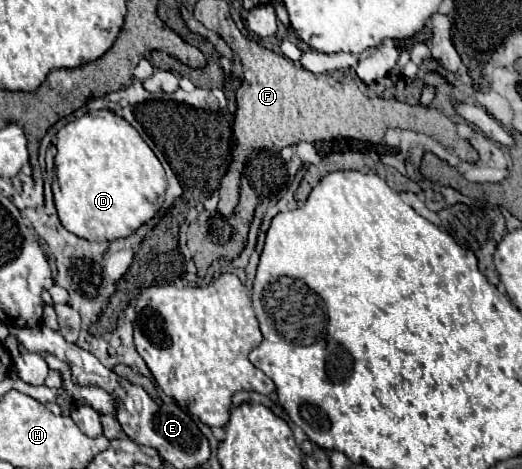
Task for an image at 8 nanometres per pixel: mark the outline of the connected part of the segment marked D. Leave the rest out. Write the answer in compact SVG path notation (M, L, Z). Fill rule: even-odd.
M103 109L88 112L87 115L61 127L57 133L55 169L59 193L53 193L53 199L59 219L67 231L87 241L115 241L121 237L129 237L143 223L147 223L163 205L167 179L161 161L141 139L141 135L113 111Z

